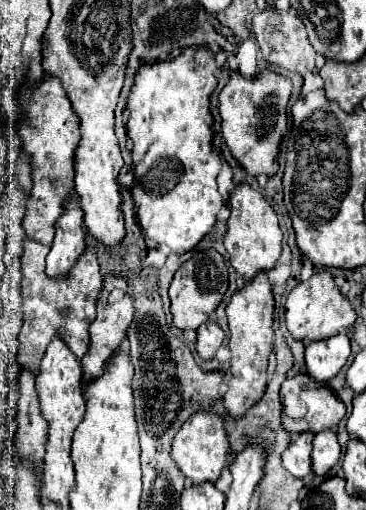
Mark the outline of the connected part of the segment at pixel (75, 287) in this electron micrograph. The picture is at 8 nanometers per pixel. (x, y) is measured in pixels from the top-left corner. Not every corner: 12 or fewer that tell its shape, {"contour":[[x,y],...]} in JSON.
{"contour":[[25,239],[17,363],[39,373],[55,331],[81,359],[103,275],[89,245],[71,277],[45,275]]}

